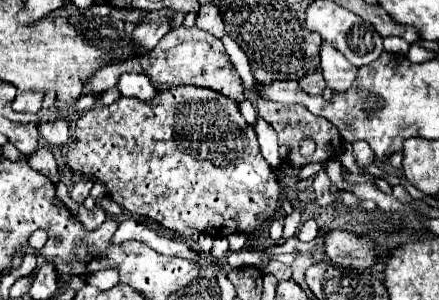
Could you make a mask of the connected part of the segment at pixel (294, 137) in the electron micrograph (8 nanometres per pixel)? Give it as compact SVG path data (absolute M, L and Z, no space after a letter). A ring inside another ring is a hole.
M259 98L257 100L257 114L265 122L269 122L275 128L275 132L279 134L279 154L281 154L281 160L285 164L301 168L301 166L305 166L309 162L329 162L329 160L335 160L335 156L343 150L339 130L329 120L311 114L307 108L303 108L299 104L277 104L277 102ZM303 138L311 138L315 142L315 152L311 156L307 156L307 158L299 154Z

